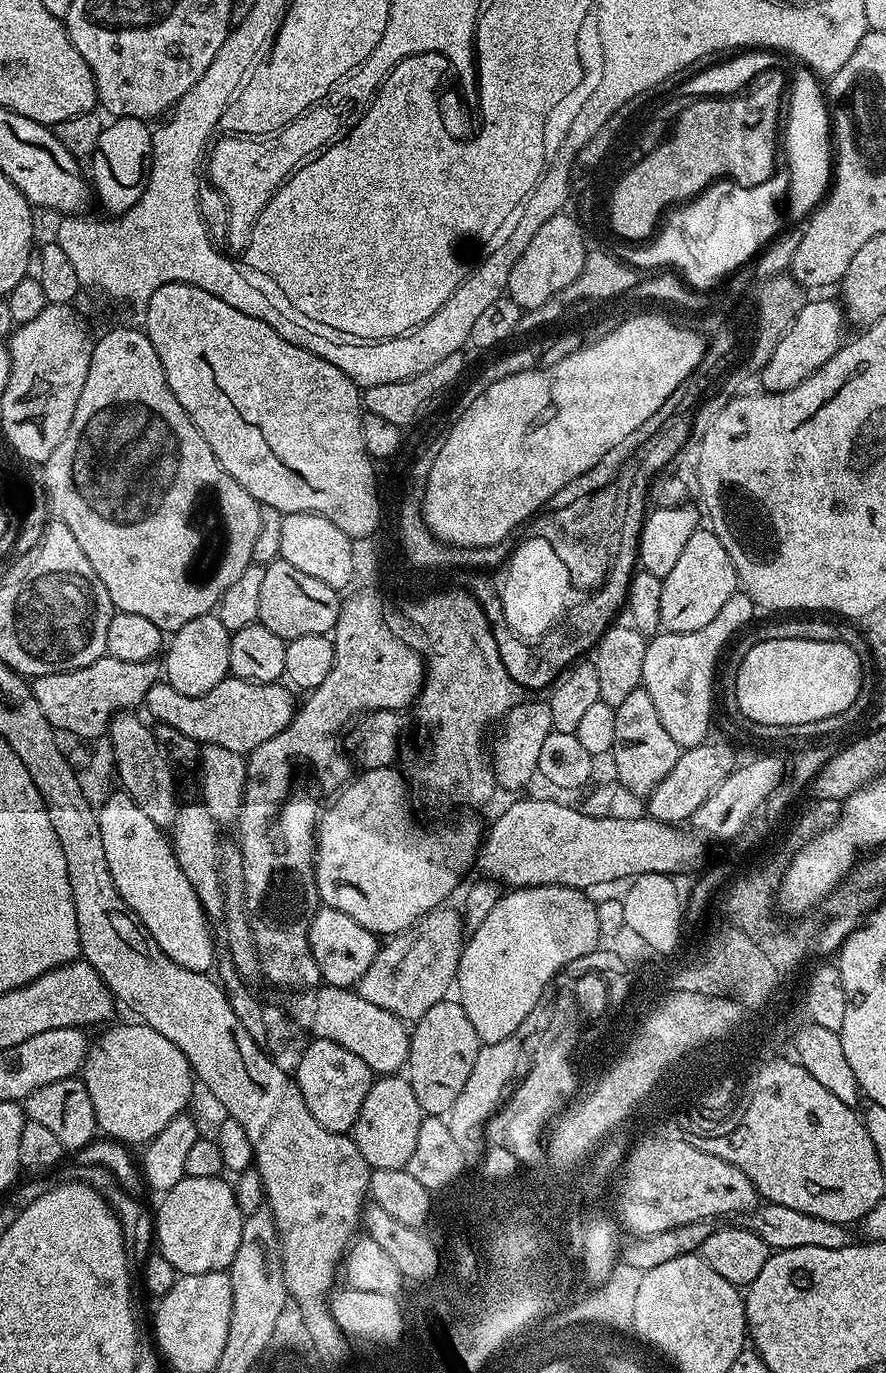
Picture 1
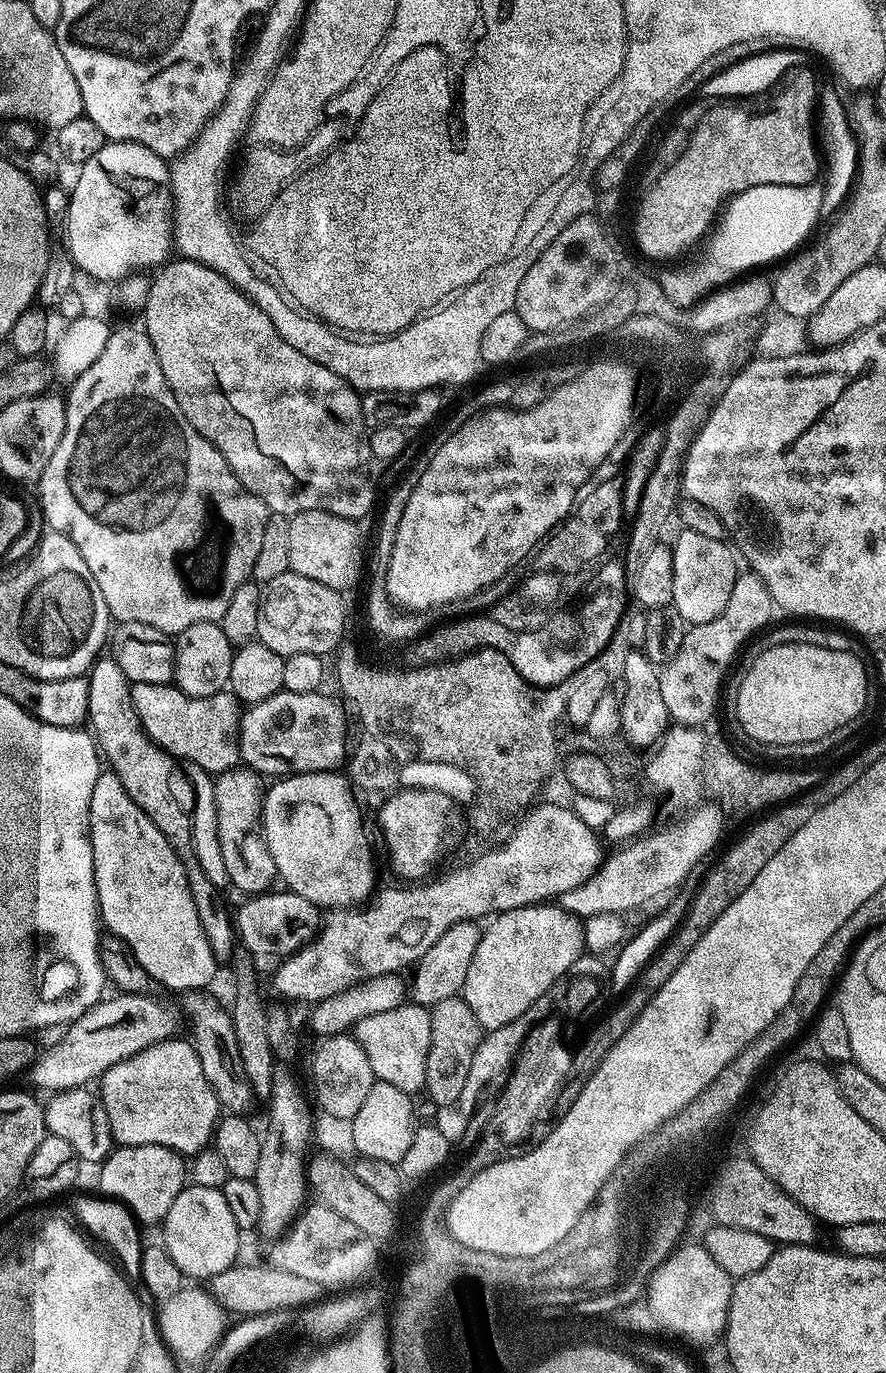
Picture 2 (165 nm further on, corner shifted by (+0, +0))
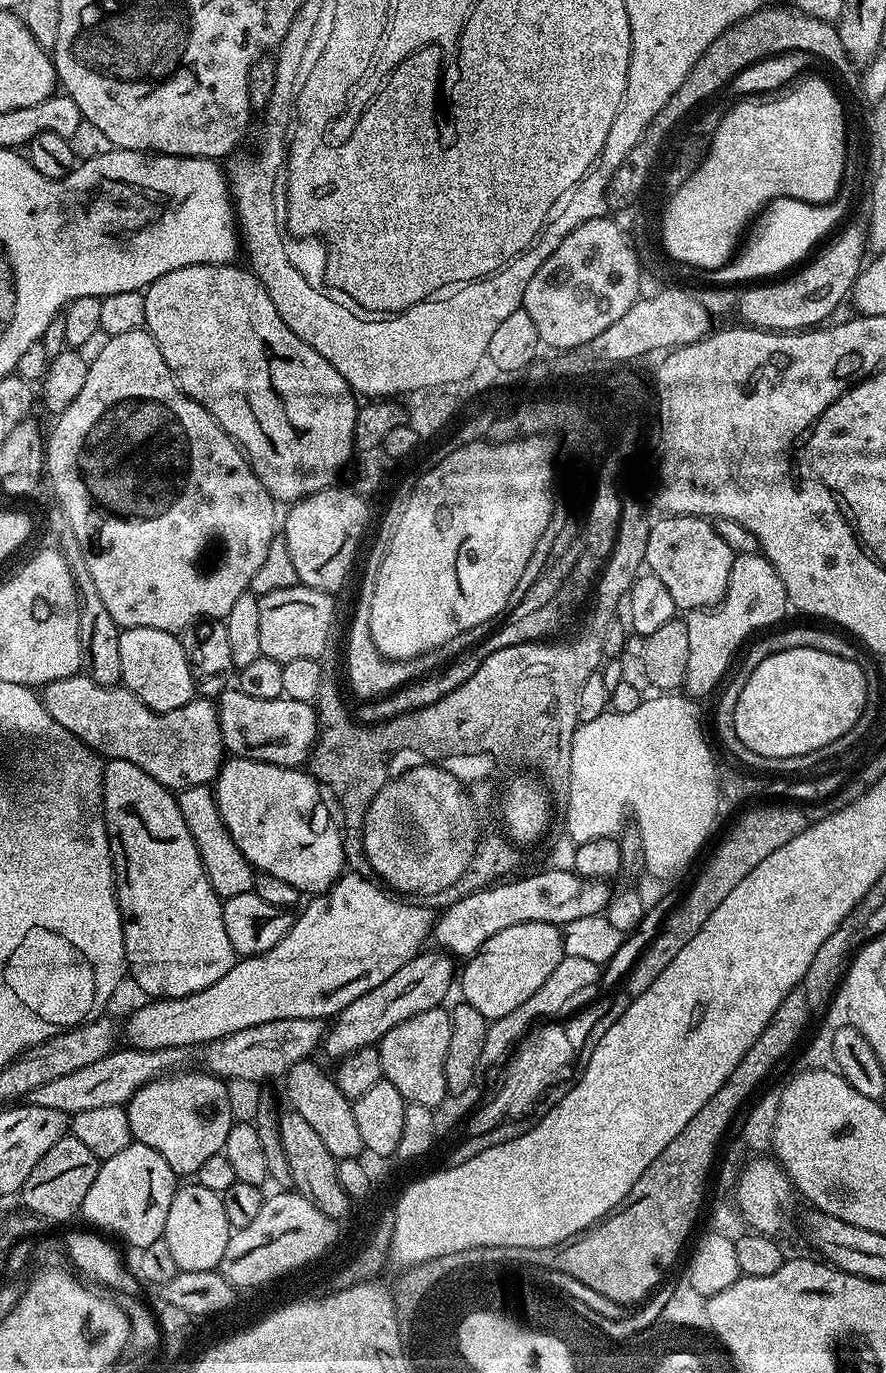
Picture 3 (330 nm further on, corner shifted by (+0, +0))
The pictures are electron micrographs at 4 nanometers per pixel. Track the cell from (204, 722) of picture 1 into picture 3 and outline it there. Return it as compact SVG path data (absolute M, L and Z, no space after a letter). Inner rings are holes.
M87 674L58 678L54 682L43 685L38 695L44 704L46 714L50 714L50 718L54 718L58 726L70 730L74 738L78 738L87 748L91 748L97 756L105 761L134 762L134 766L146 770L150 778L154 778L170 790L211 785L226 759L216 705L211 699L193 698L190 702L186 702L186 706L178 706L178 710L155 712L147 708L130 689L99 684Z

